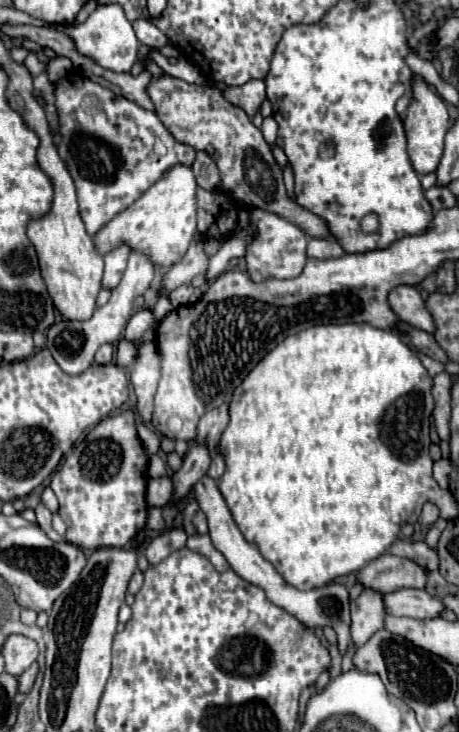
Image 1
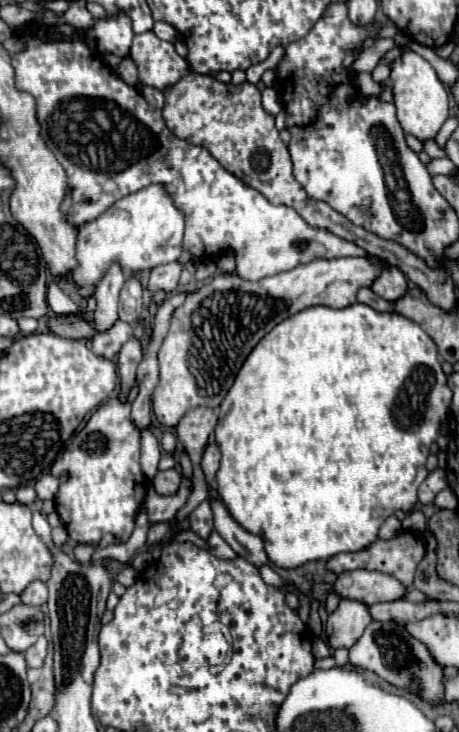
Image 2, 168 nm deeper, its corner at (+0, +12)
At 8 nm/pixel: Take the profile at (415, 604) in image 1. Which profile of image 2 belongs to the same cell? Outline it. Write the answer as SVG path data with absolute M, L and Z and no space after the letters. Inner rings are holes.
M351 570L337 576L333 592L345 600L357 600L371 606L377 602L399 600L407 592L407 588L403 588L403 584L399 584L393 576L387 576L383 572Z

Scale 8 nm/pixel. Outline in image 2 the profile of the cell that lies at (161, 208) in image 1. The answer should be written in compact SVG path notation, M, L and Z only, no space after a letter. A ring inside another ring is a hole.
M153 184L117 200L97 220L87 222L83 224L83 228L79 228L75 246L77 266L67 272L65 280L83 300L87 300L95 294L97 282L105 276L109 266L119 264L125 276L139 274L143 270L153 270L155 266L175 262L181 254L181 242L183 214L173 206L173 200L165 192L165 188Z

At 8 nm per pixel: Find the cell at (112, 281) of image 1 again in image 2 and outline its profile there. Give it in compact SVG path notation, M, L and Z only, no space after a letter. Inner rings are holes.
M115 264L107 270L105 278L97 284L97 308L95 308L95 332L107 332L117 320L117 302L119 302L119 292L125 284L125 274L121 272L121 268Z

